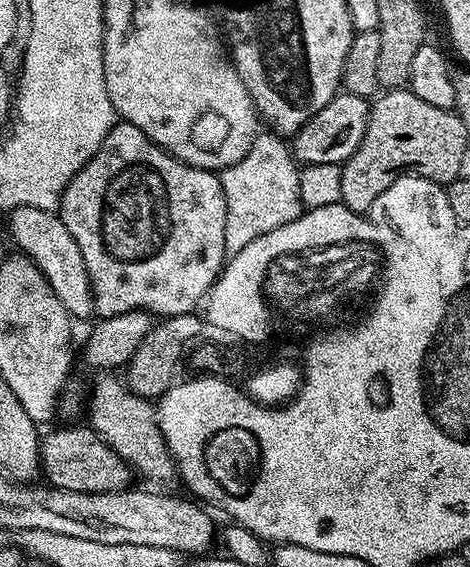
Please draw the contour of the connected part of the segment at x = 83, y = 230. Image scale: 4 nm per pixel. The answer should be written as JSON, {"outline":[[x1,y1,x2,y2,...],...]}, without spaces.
{"outline":[[120,120,105,135,101,147,77,171,77,175,67,184,67,191,57,210,59,217,69,227,69,235,77,241,77,247,81,249,81,259,85,259,87,274,91,280,91,294,95,297,95,313,100,318,121,315,123,312,135,310,156,311,160,309,163,317,182,317,192,312,195,304,202,302,211,292,211,286,223,271,225,258,228,256,225,247,225,191,219,182,219,173,210,169,198,169,179,161,173,155,169,155,157,143,153,143,137,127,133,127,128,121]]}

